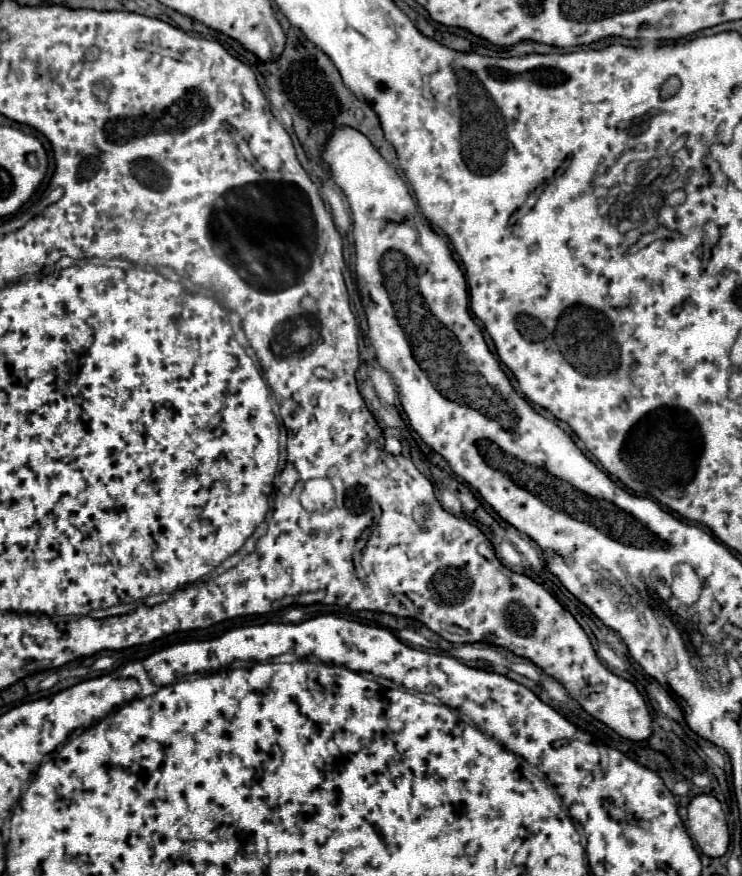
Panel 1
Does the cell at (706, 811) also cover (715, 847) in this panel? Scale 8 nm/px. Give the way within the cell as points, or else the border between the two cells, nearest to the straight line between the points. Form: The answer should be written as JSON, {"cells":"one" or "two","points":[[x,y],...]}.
{"cells":"one","points":[[717,828]]}

